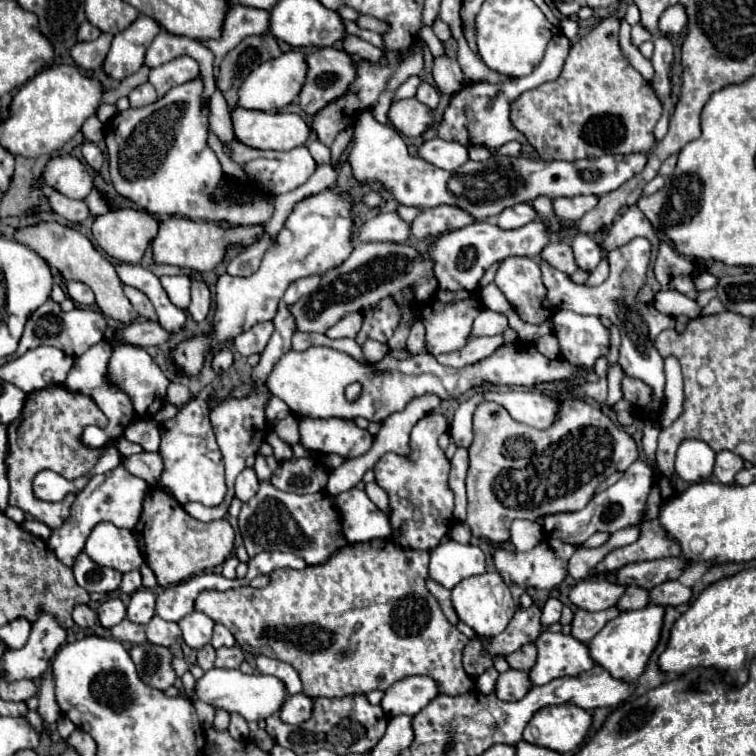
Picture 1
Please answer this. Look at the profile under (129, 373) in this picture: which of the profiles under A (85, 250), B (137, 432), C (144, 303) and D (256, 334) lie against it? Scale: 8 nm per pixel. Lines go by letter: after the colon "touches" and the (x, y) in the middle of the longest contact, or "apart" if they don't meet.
A: apart
B: touches (144, 418)
C: apart
D: apart

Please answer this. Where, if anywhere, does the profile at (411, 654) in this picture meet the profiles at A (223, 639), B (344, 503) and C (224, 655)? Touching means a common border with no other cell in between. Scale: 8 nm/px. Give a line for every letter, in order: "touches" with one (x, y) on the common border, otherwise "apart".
A: touches (229, 630)
B: touches (370, 540)
C: touches (240, 648)

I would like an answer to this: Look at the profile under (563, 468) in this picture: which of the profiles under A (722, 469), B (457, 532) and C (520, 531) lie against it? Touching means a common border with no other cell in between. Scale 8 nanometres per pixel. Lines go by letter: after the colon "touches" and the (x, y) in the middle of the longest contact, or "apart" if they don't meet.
A: apart
B: touches (469, 529)
C: touches (513, 521)

